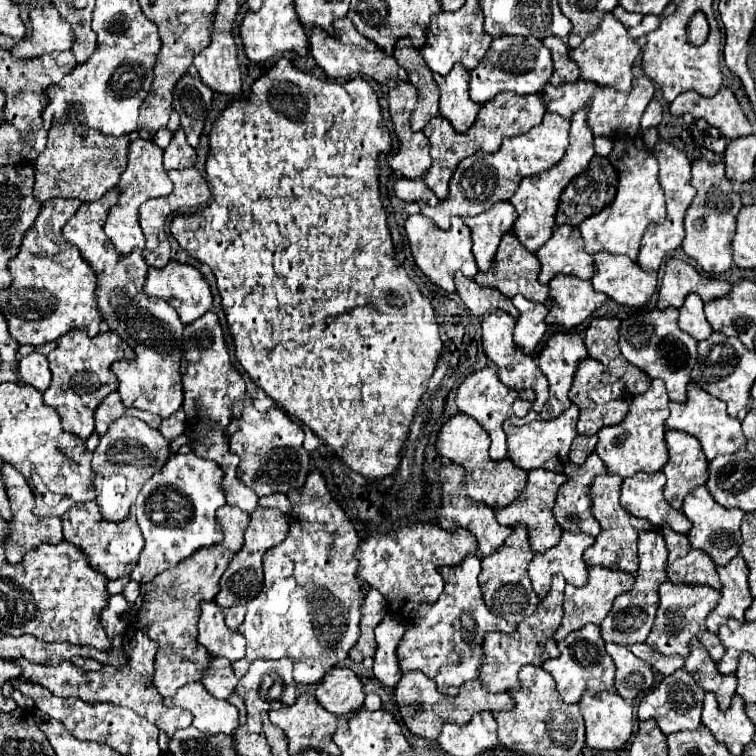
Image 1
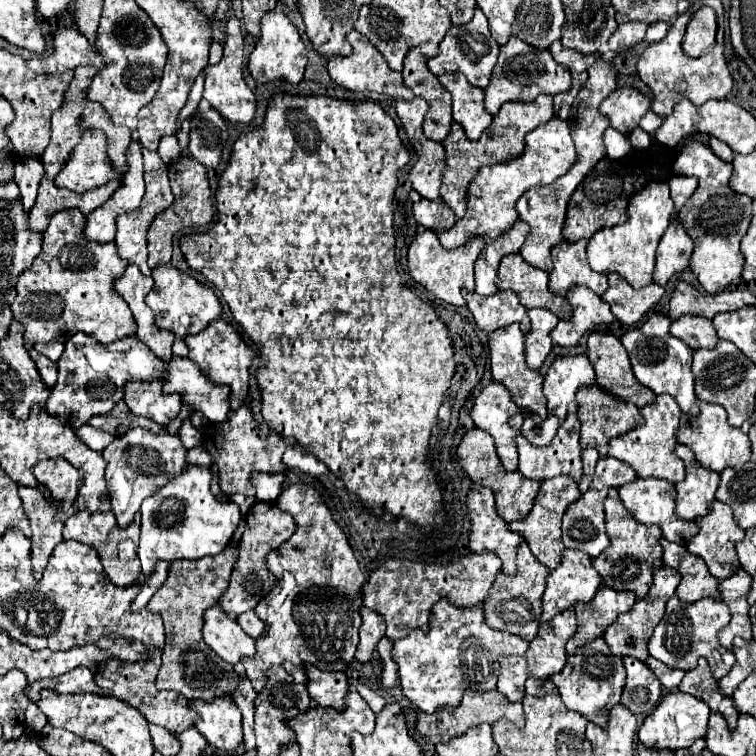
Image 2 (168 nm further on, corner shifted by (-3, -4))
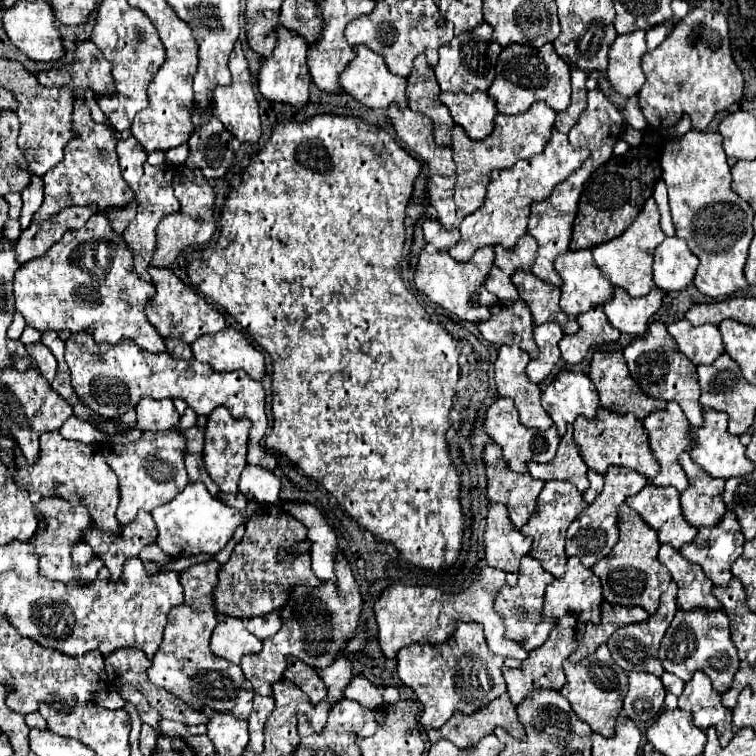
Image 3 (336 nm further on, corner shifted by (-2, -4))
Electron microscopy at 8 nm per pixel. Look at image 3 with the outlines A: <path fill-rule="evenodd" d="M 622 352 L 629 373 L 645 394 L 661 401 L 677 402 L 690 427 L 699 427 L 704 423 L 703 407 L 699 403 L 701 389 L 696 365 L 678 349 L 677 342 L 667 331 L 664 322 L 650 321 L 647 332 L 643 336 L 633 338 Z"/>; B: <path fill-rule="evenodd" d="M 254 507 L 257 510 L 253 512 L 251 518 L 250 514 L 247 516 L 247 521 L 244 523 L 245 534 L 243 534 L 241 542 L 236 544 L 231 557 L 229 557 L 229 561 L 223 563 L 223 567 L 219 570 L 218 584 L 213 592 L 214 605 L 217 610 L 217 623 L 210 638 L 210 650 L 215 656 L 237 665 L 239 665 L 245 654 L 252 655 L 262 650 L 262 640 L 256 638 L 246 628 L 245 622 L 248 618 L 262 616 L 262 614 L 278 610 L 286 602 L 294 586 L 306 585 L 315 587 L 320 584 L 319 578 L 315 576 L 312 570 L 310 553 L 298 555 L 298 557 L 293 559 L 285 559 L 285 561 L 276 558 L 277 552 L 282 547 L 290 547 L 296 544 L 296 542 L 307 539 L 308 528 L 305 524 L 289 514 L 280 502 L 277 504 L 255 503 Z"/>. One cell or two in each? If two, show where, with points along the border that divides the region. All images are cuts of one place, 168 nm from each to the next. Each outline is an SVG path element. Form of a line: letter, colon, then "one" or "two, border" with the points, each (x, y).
A: one
B: two, border (217, 613), (220, 612), (232, 617), (238, 617), (244, 622)

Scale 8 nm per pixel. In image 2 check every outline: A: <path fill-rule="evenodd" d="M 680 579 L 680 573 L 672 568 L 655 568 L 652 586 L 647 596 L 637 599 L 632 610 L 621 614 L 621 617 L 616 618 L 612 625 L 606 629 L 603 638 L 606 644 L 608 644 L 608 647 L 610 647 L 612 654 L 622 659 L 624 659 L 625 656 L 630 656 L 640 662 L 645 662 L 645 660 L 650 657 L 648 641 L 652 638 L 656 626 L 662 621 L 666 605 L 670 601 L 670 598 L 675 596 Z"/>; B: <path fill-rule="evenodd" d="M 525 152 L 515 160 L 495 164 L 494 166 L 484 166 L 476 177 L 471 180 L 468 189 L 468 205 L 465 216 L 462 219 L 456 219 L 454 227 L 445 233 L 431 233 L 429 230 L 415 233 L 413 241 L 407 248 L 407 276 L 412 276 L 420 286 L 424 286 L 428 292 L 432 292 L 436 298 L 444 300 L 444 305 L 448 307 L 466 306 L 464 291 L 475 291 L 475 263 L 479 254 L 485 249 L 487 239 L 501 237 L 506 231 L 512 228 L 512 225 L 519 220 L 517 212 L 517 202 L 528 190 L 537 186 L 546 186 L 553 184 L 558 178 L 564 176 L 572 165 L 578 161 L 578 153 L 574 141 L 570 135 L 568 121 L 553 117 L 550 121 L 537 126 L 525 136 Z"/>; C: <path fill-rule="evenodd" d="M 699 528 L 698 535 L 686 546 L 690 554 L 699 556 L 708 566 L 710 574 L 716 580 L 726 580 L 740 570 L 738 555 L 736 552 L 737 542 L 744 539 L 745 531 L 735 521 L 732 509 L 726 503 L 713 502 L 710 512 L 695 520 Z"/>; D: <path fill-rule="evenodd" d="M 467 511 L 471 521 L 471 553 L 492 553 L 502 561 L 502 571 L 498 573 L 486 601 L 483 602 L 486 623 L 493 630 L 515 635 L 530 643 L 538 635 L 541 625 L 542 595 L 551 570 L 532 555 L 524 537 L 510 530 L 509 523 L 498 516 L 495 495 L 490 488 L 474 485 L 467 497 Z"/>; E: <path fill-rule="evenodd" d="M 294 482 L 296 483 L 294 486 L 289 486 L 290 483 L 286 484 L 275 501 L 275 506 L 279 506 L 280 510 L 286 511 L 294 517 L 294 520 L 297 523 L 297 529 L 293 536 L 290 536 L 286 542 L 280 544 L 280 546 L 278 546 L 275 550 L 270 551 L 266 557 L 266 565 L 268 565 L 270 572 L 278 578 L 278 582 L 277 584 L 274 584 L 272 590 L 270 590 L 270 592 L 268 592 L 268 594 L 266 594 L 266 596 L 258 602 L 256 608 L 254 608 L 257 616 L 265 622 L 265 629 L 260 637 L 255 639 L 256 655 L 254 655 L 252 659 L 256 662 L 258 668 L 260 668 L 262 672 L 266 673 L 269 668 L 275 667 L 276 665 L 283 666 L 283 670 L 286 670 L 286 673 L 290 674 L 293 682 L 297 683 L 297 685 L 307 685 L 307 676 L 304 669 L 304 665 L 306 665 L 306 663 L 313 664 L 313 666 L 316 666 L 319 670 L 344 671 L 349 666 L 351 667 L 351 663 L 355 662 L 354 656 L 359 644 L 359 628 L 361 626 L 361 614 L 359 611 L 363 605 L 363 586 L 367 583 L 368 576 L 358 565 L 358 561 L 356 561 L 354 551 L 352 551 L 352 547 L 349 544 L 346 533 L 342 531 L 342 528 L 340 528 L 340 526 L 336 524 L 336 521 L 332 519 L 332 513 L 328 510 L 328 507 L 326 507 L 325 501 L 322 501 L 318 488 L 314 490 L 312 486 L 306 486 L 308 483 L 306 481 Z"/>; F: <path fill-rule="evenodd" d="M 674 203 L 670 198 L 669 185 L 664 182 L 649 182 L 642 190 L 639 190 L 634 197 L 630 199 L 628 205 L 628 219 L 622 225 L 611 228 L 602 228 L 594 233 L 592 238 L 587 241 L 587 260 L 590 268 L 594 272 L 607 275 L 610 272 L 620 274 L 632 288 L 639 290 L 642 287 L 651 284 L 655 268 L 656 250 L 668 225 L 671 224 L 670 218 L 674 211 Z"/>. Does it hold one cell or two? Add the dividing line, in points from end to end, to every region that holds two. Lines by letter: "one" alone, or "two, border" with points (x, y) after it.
A: one
B: two, border (438, 235), (439, 243), (447, 248), (459, 247), (476, 236), (483, 236), (486, 239)
C: one
D: two, border (524, 540), (516, 550), (516, 571), (511, 575), (501, 573)
E: one
F: one

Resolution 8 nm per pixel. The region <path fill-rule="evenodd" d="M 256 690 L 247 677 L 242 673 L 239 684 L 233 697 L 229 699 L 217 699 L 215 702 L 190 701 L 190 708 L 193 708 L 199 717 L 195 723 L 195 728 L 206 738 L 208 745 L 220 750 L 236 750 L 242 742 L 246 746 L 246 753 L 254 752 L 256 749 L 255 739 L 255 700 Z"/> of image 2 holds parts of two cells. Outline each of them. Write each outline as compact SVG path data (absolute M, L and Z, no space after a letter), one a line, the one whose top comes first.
M242 673L239 684L233 692L232 701L238 705L243 719L243 742L246 746L246 753L254 752L256 749L255 739L255 700L256 690L247 677Z
M229 699L215 702L190 701L199 717L195 728L206 738L208 745L220 750L236 750L243 742L243 719L238 705Z

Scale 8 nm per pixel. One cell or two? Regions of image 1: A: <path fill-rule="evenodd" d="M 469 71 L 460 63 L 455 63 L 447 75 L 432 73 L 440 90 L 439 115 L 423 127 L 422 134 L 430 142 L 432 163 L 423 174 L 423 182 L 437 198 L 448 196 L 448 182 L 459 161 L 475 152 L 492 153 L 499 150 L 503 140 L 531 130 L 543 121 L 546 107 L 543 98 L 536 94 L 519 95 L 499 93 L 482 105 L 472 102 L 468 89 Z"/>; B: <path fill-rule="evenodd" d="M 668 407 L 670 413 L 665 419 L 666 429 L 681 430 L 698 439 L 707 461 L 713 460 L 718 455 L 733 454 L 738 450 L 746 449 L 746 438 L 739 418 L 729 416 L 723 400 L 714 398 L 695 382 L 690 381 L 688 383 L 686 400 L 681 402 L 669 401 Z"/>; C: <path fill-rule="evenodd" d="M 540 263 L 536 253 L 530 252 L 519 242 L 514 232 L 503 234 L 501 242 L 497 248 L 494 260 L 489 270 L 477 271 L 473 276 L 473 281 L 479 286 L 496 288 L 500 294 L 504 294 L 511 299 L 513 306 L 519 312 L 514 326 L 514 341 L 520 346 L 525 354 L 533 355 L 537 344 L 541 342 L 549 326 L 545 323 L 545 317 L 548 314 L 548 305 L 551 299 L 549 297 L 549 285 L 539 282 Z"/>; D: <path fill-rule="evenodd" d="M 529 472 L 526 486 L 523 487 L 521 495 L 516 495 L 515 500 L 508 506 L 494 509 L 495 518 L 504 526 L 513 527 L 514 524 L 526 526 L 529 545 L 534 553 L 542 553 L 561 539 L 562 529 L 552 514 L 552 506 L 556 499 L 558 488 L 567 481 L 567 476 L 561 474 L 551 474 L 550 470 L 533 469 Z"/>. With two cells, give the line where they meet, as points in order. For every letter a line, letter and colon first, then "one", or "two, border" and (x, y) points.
A: two, border (481, 105), (473, 123), (464, 132), (457, 131), (439, 115)
B: one
C: two, border (510, 298), (516, 294), (522, 294), (535, 302), (547, 305)
D: one

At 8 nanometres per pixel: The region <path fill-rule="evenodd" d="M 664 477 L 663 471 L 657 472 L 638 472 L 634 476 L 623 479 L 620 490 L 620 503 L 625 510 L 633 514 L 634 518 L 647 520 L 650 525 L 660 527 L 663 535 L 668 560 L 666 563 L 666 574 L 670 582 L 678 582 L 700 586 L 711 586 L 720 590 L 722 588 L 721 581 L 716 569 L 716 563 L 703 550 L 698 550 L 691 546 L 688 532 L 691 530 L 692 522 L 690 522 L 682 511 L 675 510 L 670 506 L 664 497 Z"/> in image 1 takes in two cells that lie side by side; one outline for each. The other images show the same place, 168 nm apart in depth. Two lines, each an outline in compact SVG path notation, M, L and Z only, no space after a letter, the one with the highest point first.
M663 471L638 472L623 479L620 490L620 503L634 518L647 520L650 525L668 525L675 532L688 534L690 522L682 511L675 510L664 497Z
M668 525L660 531L668 552L665 572L670 582L722 588L716 563L703 550L691 546L688 534L675 532Z

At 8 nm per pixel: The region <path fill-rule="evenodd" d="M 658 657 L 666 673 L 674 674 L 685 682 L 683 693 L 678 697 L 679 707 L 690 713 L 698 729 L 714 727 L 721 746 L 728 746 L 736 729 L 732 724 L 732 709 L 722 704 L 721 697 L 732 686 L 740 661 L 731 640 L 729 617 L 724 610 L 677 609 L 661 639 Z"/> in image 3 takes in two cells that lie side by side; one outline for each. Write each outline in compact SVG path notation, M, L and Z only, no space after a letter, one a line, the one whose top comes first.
M677 609L658 650L659 661L666 673L674 674L687 682L693 673L701 671L709 676L713 688L724 694L732 686L733 677L739 669L737 650L729 629L729 617L723 609L691 611Z
M696 671L693 678L685 682L678 704L690 713L698 729L714 727L721 746L728 746L736 729L732 724L732 709L722 704L721 697L722 694L713 688L709 676Z

